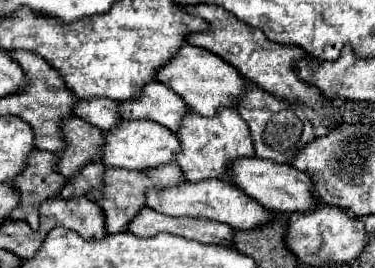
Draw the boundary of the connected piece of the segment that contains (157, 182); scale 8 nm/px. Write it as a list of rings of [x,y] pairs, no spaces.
[[[163,165],[163,169],[155,169],[155,173],[131,173],[129,169],[109,167],[105,171],[105,189],[99,193],[89,193],[89,199],[95,199],[95,203],[103,209],[107,217],[107,233],[125,233],[129,231],[129,223],[141,213],[143,207],[147,207],[147,191],[169,189],[181,183],[185,183],[185,175],[179,165]]]

